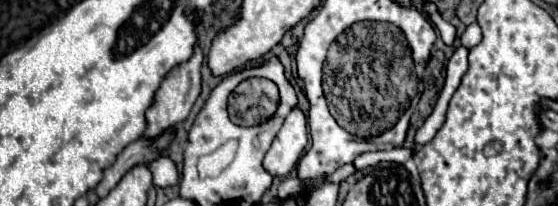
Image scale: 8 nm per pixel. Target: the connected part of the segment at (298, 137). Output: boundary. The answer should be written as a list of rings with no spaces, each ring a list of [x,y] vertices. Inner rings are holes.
[[[294,108],[286,120],[280,132],[276,134],[270,150],[264,158],[264,168],[272,176],[288,176],[290,170],[298,164],[298,158],[304,152],[304,146],[308,142],[308,126],[306,116],[300,108]]]

